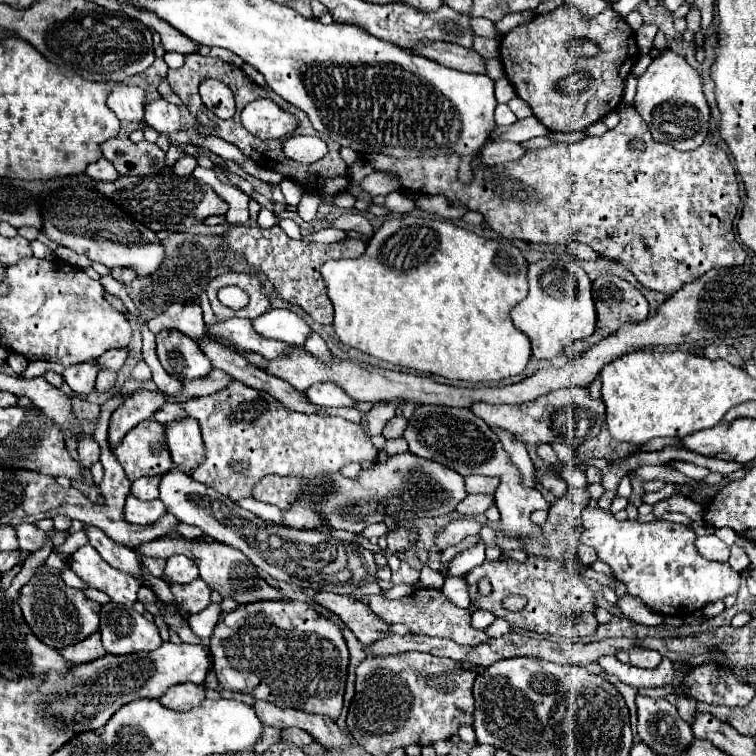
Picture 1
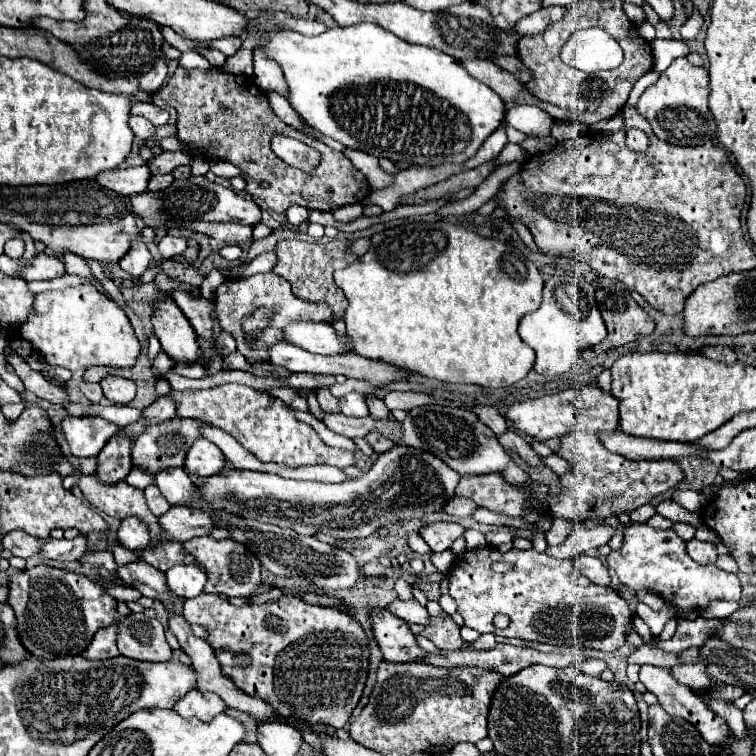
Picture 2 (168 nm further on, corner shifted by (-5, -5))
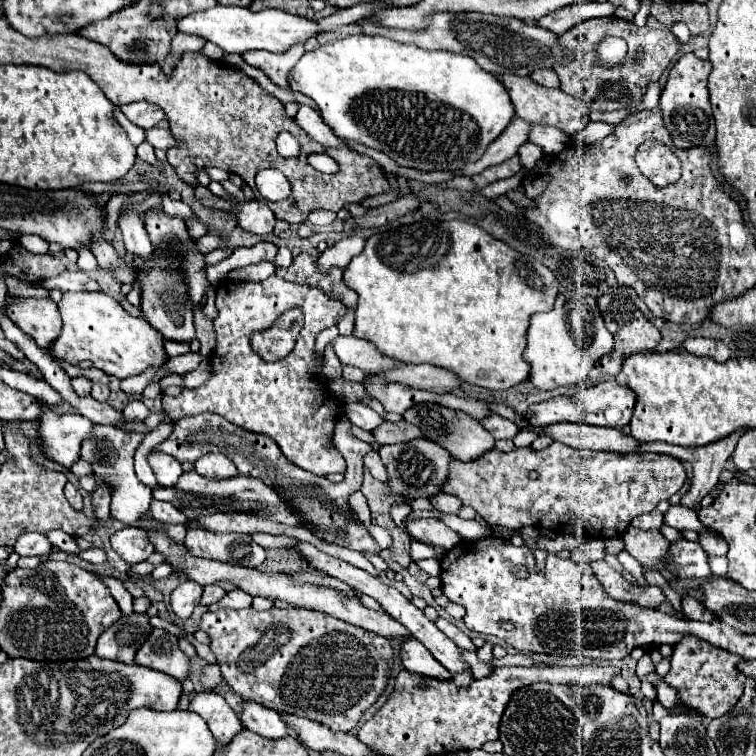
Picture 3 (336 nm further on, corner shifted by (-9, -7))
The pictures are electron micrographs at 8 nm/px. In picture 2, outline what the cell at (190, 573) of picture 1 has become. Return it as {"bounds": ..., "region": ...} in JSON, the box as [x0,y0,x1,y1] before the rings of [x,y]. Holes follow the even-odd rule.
{"bounds":[165,565,207,599],"region":[[[177,565],[171,567],[165,575],[167,575],[169,589],[181,599],[197,597],[207,581],[203,569],[199,569],[197,565]]]}

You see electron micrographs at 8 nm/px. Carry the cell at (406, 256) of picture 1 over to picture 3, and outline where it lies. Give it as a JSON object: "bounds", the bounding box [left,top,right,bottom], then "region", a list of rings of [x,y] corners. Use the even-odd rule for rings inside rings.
{"bounds":[343,221,559,389],"region":[[[419,221],[413,225],[403,225],[385,233],[377,233],[365,241],[365,249],[361,255],[351,259],[347,269],[343,271],[343,281],[359,295],[357,309],[355,309],[355,331],[353,335],[359,339],[367,339],[377,345],[377,349],[389,357],[395,357],[403,363],[431,363],[437,367],[445,367],[455,371],[463,381],[471,385],[479,385],[485,389],[509,389],[529,377],[529,365],[523,361],[523,349],[525,349],[525,335],[529,329],[529,319],[533,313],[547,313],[553,309],[555,297],[559,293],[559,281],[555,279],[553,271],[549,271],[545,265],[541,265],[537,259],[521,255],[519,251],[511,249],[499,239],[493,239],[487,231],[481,227],[469,223],[469,221]]]}

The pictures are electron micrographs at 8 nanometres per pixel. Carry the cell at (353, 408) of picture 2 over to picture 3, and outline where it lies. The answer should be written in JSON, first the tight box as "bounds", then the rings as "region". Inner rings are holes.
{"bounds":[345,403,383,431],"region":[[[347,403],[345,405],[345,415],[349,417],[349,421],[365,431],[375,431],[381,423],[383,423],[383,417],[377,415],[373,409],[361,405],[361,403]]]}

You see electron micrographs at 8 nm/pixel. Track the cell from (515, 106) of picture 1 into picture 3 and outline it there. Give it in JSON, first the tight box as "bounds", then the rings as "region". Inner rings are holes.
{"bounds":[529,123,567,155],"region":[[[533,123],[531,131],[529,131],[529,141],[539,145],[547,155],[559,155],[565,149],[567,135],[563,135],[563,131],[555,129],[555,127]]]}

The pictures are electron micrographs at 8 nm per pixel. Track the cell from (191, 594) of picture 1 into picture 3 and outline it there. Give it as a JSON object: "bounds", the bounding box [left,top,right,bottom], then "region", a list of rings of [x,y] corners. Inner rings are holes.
{"bounds":[201,609,393,733],"region":[[[217,609],[207,611],[201,629],[211,637],[211,651],[217,657],[223,679],[243,699],[257,701],[279,713],[307,717],[327,725],[335,733],[349,733],[363,713],[385,691],[393,665],[393,645],[381,635],[373,635],[357,625],[309,609]]]}

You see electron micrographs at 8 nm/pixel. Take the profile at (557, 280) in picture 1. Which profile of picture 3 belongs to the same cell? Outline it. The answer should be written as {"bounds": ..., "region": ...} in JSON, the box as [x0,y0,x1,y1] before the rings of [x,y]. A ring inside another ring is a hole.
{"bounds":[523,293,613,391],"region":[[[559,293],[553,311],[537,313],[531,319],[527,333],[527,347],[523,359],[531,365],[529,381],[549,391],[563,385],[579,385],[589,377],[595,361],[613,349],[613,335],[605,329],[603,317],[597,309],[597,299],[589,295]]]}

